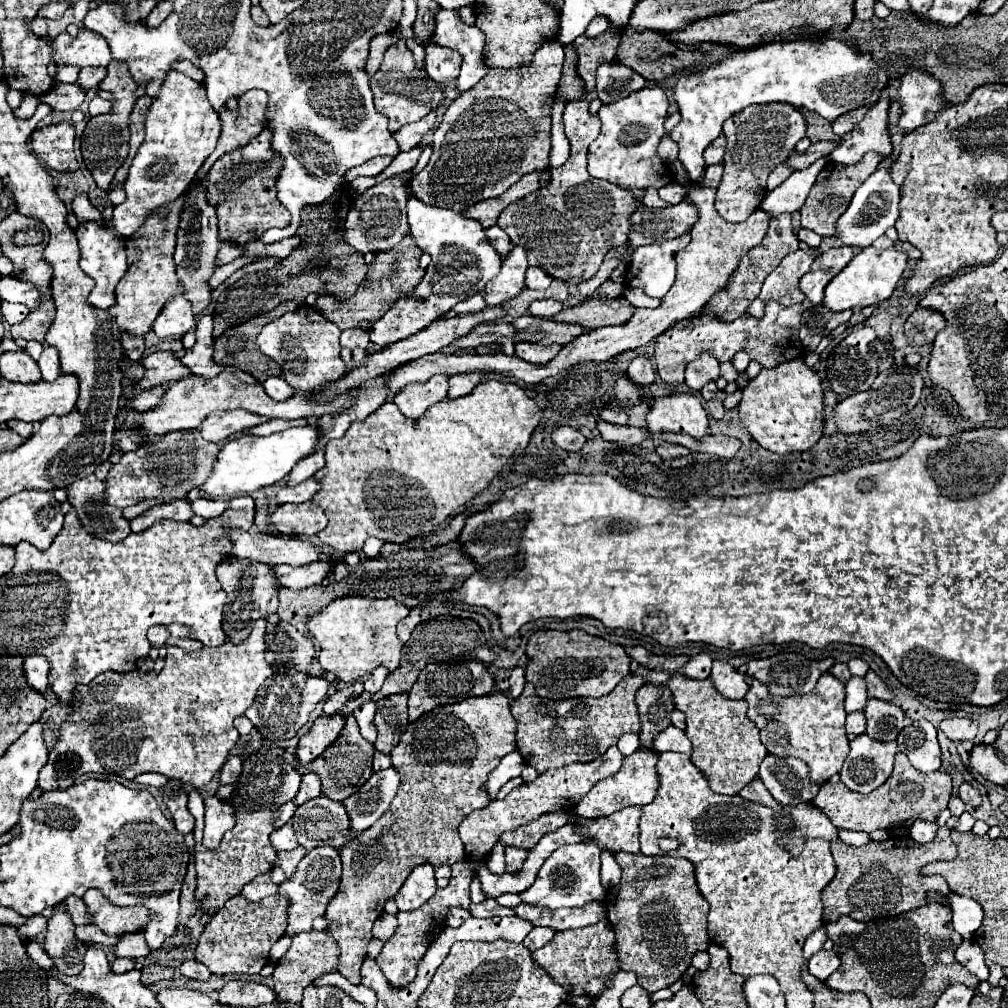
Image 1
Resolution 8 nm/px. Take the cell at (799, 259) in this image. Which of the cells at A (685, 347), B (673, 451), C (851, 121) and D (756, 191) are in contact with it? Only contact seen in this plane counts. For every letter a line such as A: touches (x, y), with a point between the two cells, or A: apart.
A: touches (765, 307)
B: apart
C: apart
D: apart

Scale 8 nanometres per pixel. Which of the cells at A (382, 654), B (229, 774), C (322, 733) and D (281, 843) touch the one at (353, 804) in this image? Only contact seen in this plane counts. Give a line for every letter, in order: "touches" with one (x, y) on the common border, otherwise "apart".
A: apart
B: apart
C: apart
D: apart

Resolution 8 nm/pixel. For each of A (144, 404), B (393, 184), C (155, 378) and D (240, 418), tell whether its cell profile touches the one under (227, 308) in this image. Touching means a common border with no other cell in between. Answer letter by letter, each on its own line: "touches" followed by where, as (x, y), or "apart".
A: apart
B: touches (343, 230)
C: apart
D: apart

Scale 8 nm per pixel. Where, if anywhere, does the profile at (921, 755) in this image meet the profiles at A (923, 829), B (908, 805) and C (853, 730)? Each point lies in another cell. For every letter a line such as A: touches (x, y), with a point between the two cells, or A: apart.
A: apart
B: touches (914, 766)
C: apart

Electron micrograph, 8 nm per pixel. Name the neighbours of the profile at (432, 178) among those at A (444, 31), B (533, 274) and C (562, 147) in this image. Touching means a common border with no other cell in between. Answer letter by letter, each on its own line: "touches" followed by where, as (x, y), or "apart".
A: touches (476, 82)
B: apart
C: touches (550, 133)

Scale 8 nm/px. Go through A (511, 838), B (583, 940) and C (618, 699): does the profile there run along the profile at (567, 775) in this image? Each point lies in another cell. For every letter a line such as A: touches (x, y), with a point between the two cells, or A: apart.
A: touches (531, 821)
B: apart
C: touches (578, 762)

